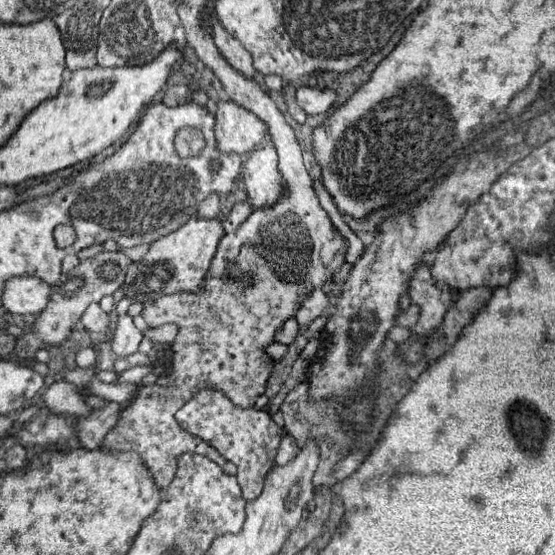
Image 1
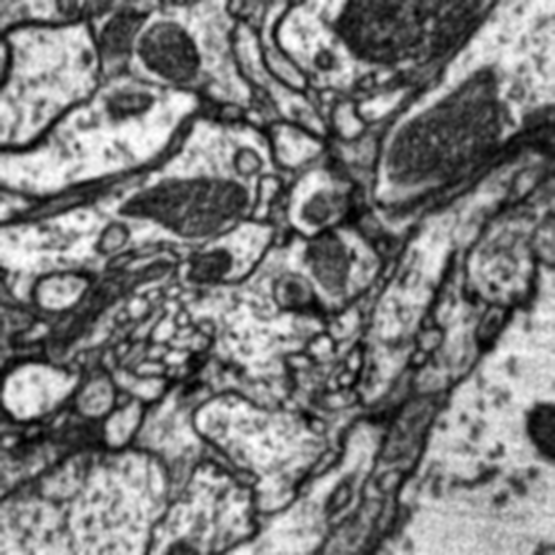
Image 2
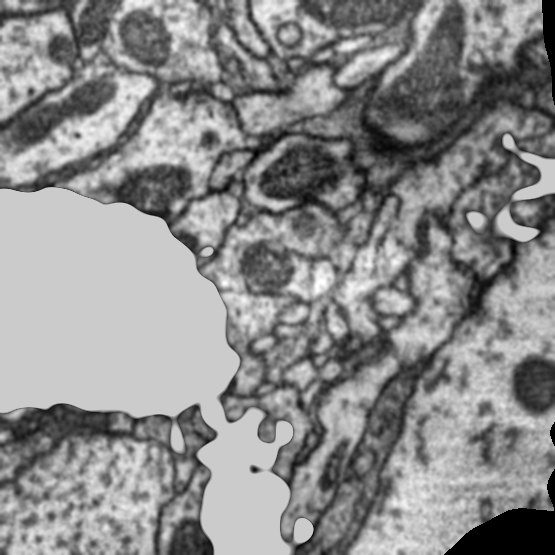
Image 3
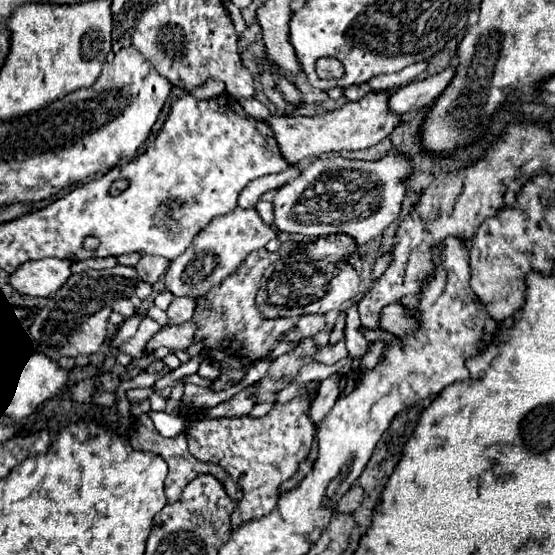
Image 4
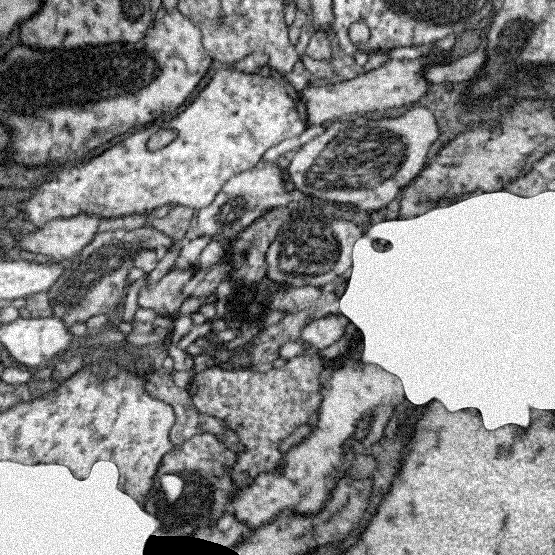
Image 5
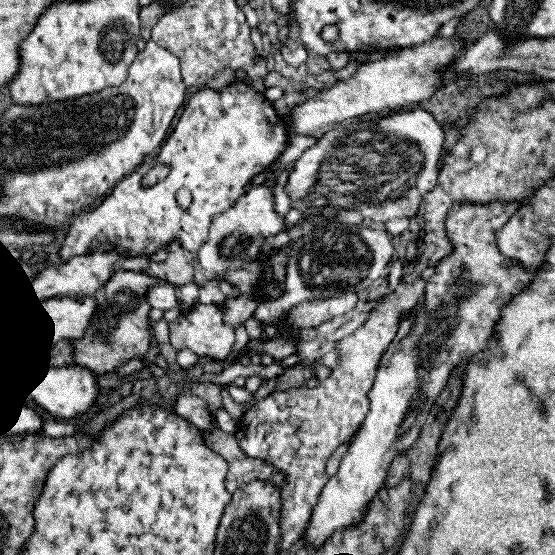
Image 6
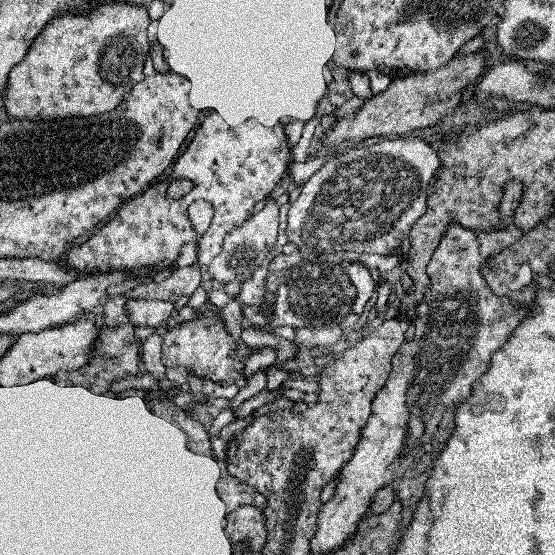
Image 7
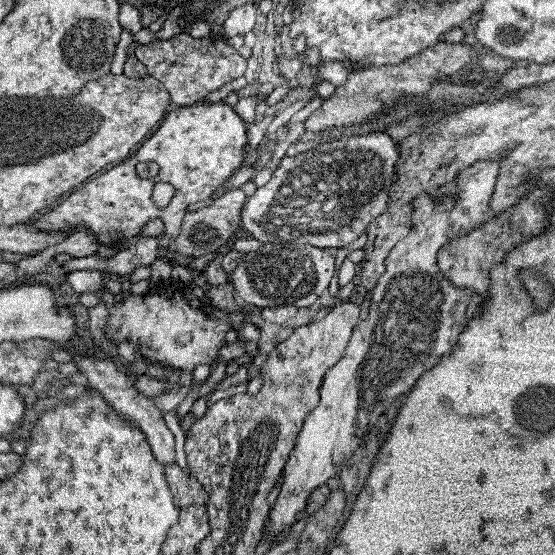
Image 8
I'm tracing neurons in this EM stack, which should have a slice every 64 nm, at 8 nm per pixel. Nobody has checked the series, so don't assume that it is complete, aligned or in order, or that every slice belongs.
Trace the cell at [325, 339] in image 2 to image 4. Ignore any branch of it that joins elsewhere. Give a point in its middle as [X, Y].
[307, 326]

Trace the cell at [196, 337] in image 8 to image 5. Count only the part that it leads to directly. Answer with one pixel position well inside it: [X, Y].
[166, 296]

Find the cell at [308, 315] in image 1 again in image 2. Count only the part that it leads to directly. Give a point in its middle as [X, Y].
[344, 324]

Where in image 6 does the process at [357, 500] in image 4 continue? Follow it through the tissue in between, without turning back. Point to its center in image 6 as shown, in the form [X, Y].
[400, 468]

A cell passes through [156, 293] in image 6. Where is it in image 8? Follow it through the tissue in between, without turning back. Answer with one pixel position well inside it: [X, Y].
[90, 281]

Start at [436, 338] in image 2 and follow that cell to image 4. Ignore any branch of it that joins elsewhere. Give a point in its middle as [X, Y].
[396, 320]

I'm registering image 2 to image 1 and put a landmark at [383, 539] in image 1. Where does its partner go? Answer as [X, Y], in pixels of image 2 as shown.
[430, 549]

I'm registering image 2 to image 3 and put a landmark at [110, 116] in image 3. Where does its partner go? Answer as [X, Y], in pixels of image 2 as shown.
[141, 133]

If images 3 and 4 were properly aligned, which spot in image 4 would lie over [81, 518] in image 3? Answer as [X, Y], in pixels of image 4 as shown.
[73, 528]

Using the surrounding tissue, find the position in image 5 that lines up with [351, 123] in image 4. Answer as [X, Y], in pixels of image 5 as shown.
[373, 90]

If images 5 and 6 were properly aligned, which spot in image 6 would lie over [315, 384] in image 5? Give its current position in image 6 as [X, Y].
[365, 390]

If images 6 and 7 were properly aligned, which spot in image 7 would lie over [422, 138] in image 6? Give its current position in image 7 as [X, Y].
[421, 168]

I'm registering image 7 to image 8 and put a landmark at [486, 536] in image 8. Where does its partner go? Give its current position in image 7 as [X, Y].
[543, 541]

